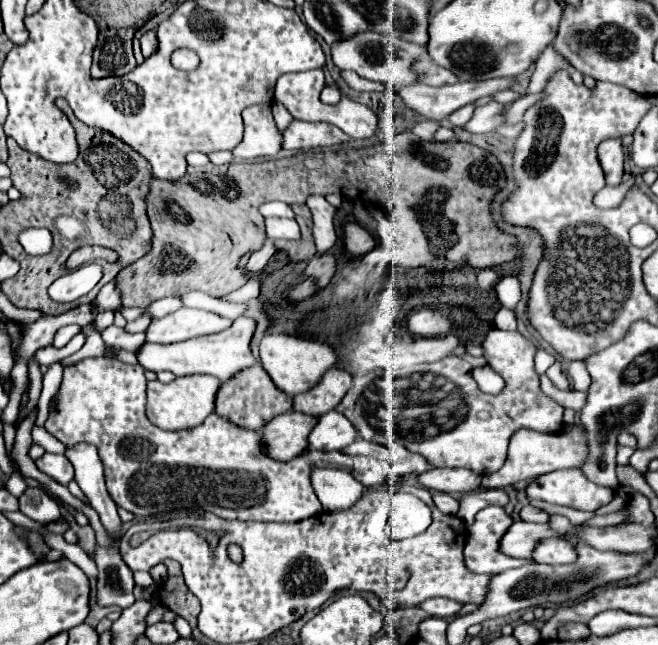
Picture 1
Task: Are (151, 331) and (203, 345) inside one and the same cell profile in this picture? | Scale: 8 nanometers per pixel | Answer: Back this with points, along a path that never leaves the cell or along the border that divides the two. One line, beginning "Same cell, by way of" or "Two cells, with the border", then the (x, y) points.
Two cells, with the border (146, 341), (158, 344), (180, 343), (184, 340), (196, 339), (198, 336), (212, 335), (224, 331), (226, 328), (231, 327), (233, 321)

